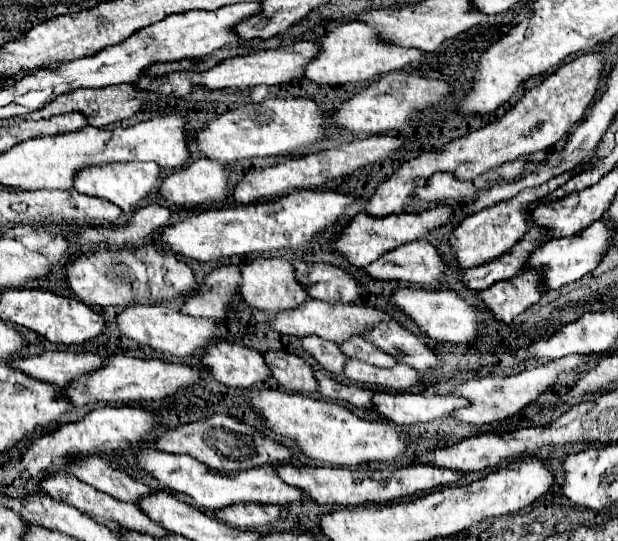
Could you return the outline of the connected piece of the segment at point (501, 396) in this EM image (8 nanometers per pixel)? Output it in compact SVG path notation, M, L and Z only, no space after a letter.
M570 355L570 357L562 357L558 361L550 361L550 363L542 365L542 367L526 369L526 371L522 371L518 375L510 375L510 377L484 377L484 379L466 381L460 387L456 387L452 391L452 395L466 399L468 405L462 407L462 409L454 409L454 413L450 413L450 415L452 415L452 419L456 423L472 425L472 427L506 421L508 417L514 417L518 411L522 411L526 405L530 405L534 399L538 399L538 395L544 393L548 389L548 385L552 385L556 381L558 375L570 373L576 367L580 367L584 363L584 359L586 357Z

